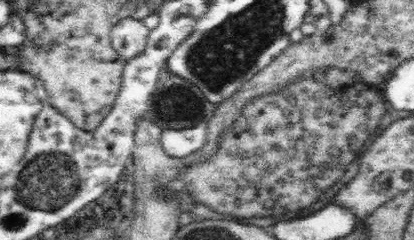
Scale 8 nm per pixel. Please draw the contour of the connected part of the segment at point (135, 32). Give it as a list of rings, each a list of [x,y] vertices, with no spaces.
[[[126,16],[110,30],[110,43],[121,60],[131,61],[145,50],[151,31],[143,21]]]

